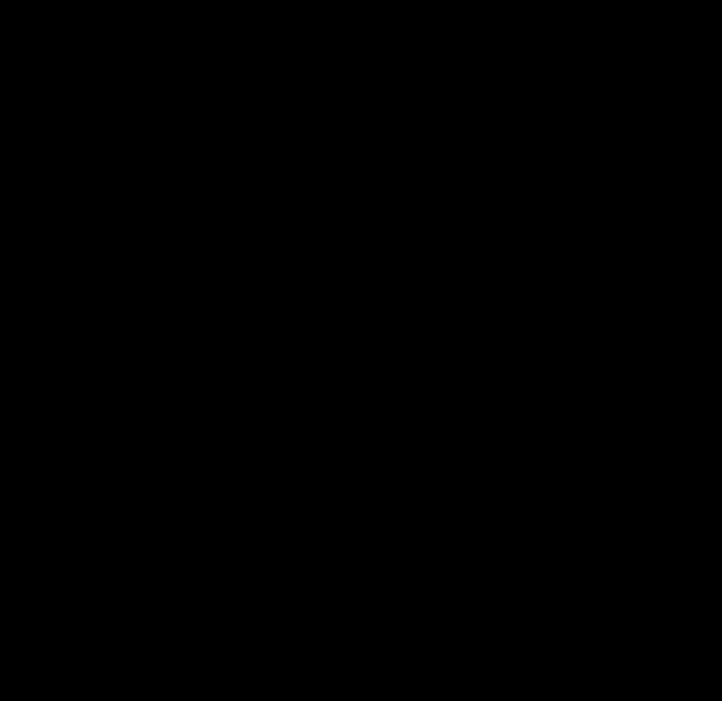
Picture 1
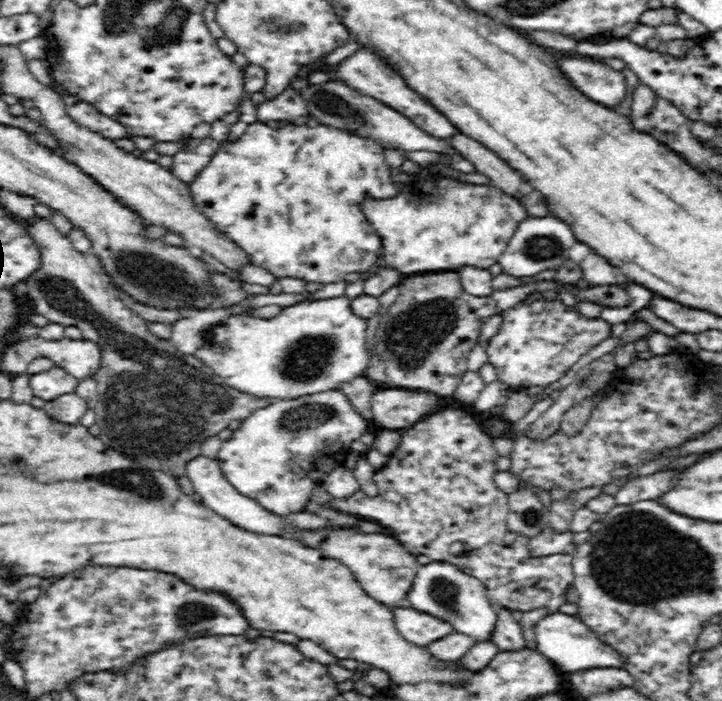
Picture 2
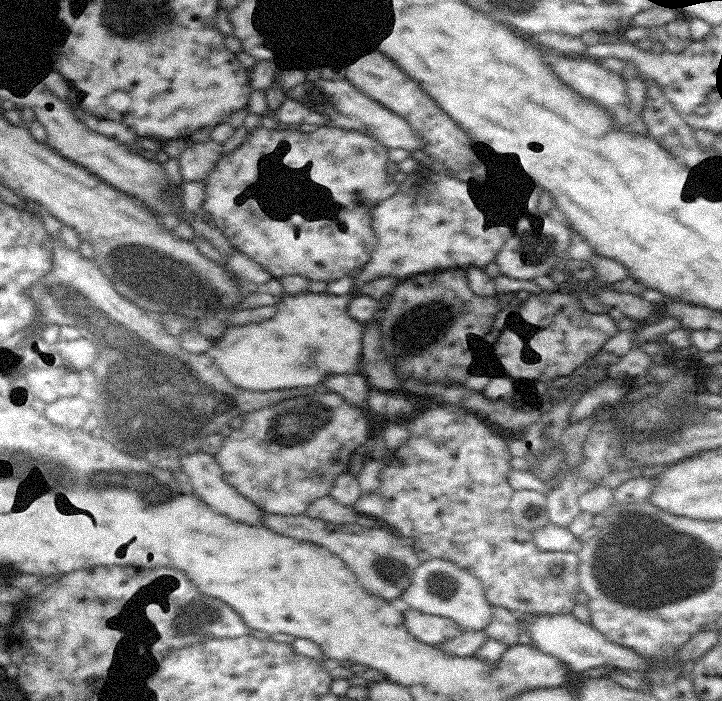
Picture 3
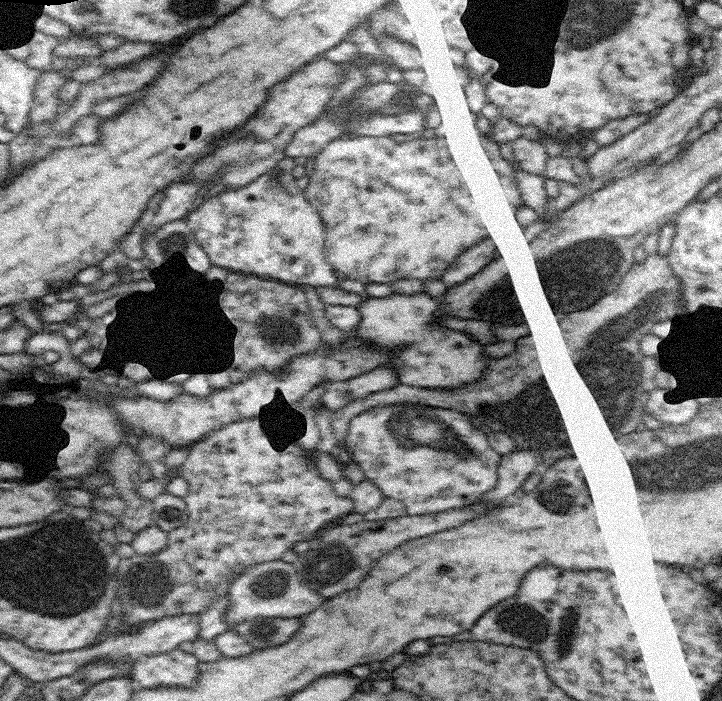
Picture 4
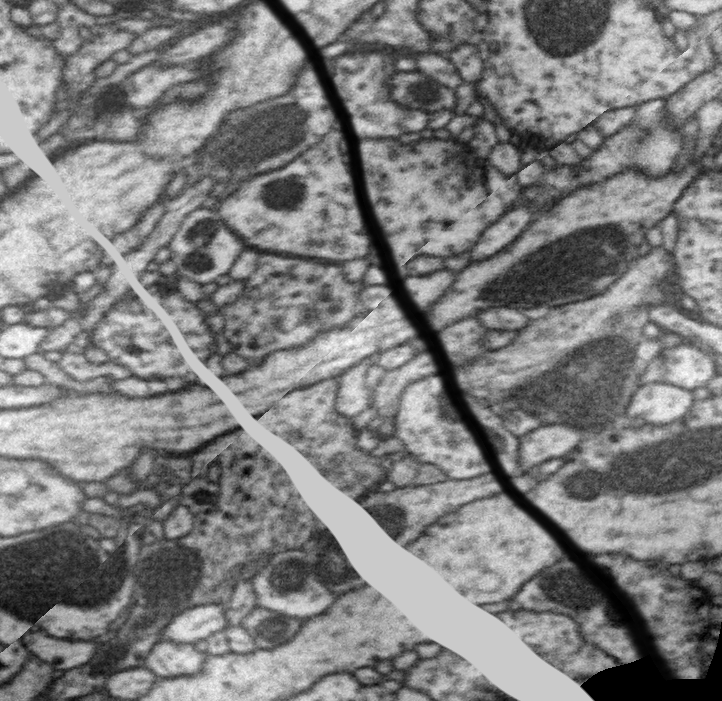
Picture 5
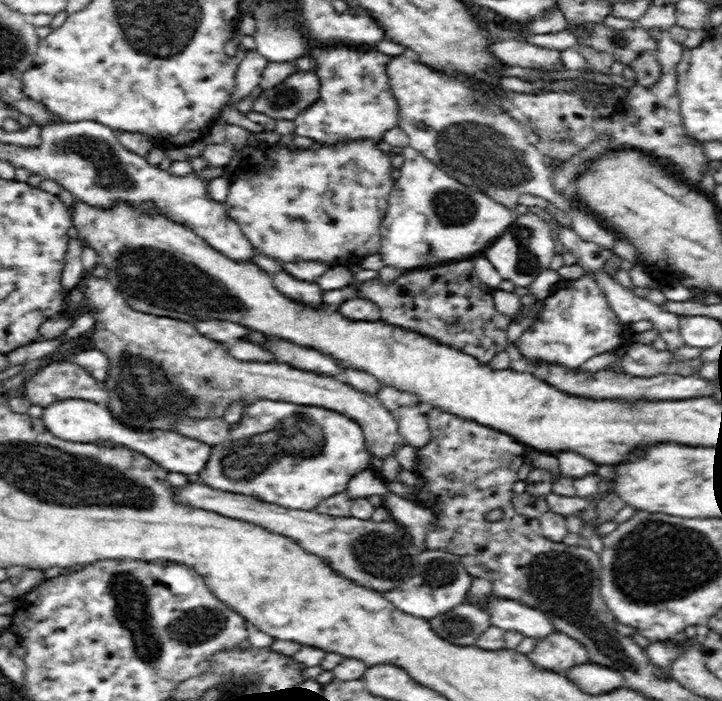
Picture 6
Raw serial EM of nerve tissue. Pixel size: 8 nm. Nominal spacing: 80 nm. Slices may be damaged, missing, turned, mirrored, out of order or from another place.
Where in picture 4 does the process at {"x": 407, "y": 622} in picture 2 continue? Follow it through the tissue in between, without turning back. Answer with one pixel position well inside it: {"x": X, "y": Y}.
{"x": 261, "y": 633}

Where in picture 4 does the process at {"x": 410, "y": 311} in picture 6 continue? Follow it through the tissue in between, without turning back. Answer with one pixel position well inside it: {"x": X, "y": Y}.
{"x": 261, "y": 324}

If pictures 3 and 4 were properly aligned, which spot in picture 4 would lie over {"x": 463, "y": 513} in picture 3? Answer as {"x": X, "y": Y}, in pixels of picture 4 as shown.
{"x": 243, "y": 518}

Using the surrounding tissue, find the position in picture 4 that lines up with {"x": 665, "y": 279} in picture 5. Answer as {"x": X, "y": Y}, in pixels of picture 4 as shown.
{"x": 658, "y": 293}

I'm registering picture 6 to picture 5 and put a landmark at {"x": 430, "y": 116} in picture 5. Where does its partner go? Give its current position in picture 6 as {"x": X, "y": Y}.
{"x": 287, "y": 117}

